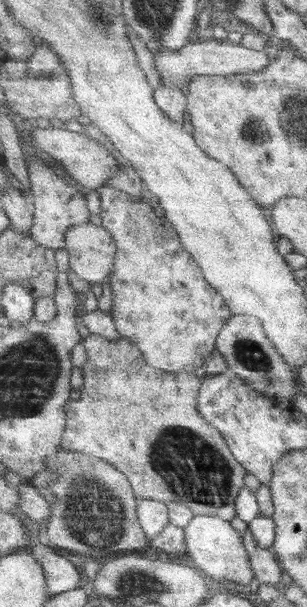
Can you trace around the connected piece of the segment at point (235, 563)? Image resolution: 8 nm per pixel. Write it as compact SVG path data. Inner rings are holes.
M194 515L191 524L185 528L186 545L191 564L215 581L230 580L249 585L253 582L254 568L250 563L243 537L231 526L231 522L219 516Z

